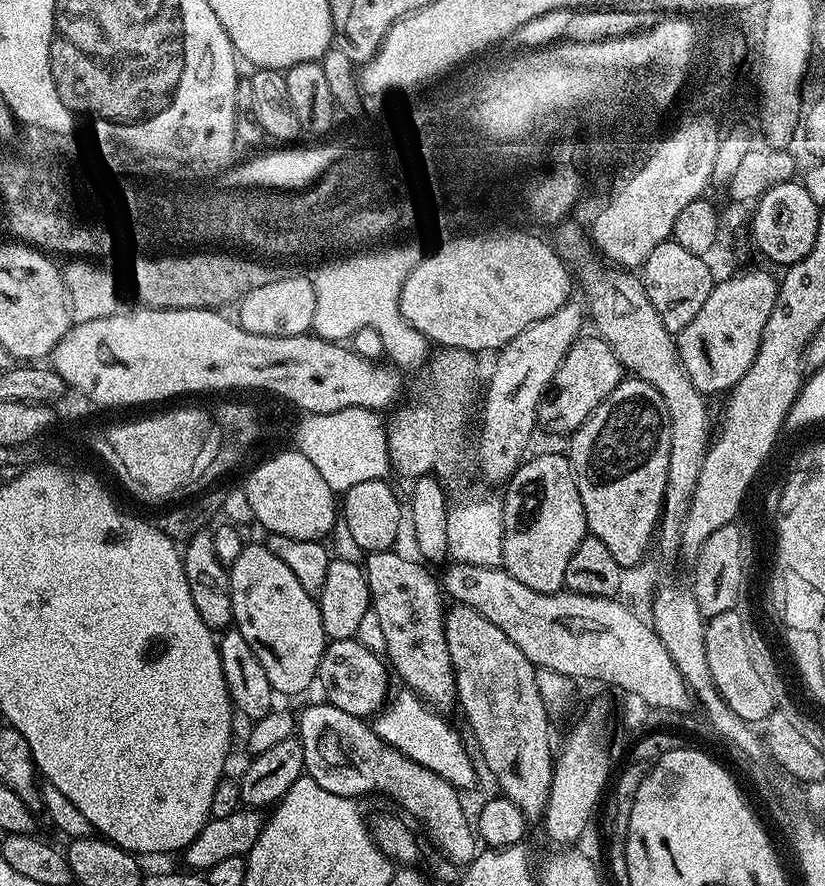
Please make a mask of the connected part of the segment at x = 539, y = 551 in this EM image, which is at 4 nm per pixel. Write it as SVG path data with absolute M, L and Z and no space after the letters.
M544 452L541 456L525 459L512 473L502 494L504 510L504 537L502 538L502 567L518 582L538 590L542 594L558 592L564 588L566 562L574 558L574 550L589 535L586 510L582 510L582 498L578 498L578 482L574 482L574 470L567 455Z

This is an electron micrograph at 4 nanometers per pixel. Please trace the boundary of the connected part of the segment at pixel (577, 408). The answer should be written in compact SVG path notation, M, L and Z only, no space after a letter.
M581 335L580 339L572 343L572 349L568 351L562 366L556 372L554 387L547 399L541 403L538 413L538 424L541 429L565 434L576 432L592 417L592 411L620 384L622 379L620 359L599 335L591 335Z

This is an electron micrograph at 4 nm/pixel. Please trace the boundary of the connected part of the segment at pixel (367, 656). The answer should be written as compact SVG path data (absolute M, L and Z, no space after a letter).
M359 639L334 640L325 647L320 663L319 683L324 683L327 703L361 718L372 718L384 708L389 699L390 668L377 653L361 644Z

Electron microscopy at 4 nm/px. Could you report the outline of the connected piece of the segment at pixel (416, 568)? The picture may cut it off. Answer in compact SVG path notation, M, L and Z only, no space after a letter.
M400 550L386 552L370 552L363 557L362 567L366 582L369 584L371 611L376 613L382 626L384 651L391 671L400 675L407 689L417 694L431 709L441 714L448 714L451 708L457 707L456 675L450 662L450 646L446 646L446 630L444 629L444 613L446 600L437 577L431 576L419 559L407 560Z

